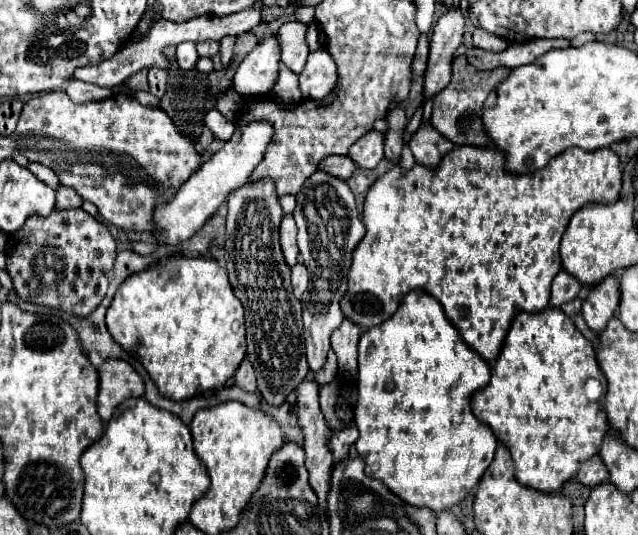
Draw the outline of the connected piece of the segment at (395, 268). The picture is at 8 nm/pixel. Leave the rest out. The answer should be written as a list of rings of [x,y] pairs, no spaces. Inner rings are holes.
[[[470,145],[468,147],[456,147],[452,153],[448,153],[442,159],[442,163],[438,165],[436,171],[430,171],[424,165],[414,165],[410,171],[406,171],[402,167],[392,167],[392,171],[388,171],[384,177],[376,179],[376,183],[370,187],[370,191],[366,195],[364,215],[362,215],[362,221],[366,225],[366,235],[358,243],[358,247],[354,251],[354,257],[352,257],[352,267],[350,267],[350,273],[348,273],[348,293],[342,299],[342,311],[354,323],[358,323],[362,327],[374,327],[374,325],[380,325],[382,321],[386,321],[398,309],[398,305],[406,297],[406,293],[410,293],[414,289],[424,289],[442,303],[442,307],[446,311],[446,317],[460,331],[466,345],[472,347],[482,359],[494,361],[496,355],[500,353],[500,347],[504,343],[504,335],[508,333],[508,327],[510,327],[512,319],[520,311],[544,311],[548,307],[550,283],[556,277],[556,273],[562,269],[560,253],[558,253],[560,239],[562,239],[564,229],[568,227],[572,215],[578,209],[582,209],[586,203],[594,203],[594,201],[596,203],[614,203],[620,197],[620,189],[622,189],[620,159],[610,147],[604,147],[600,151],[584,151],[584,149],[572,147],[572,149],[552,157],[550,163],[546,167],[542,167],[540,171],[534,171],[534,173],[528,173],[528,175],[510,175],[510,173],[506,173],[504,171],[504,155],[498,149],[470,147]]]

